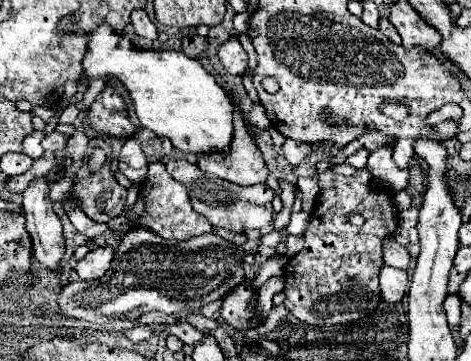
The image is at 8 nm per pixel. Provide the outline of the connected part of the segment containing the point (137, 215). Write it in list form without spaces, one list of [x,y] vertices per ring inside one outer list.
[[[151,163],[149,171],[147,171],[147,179],[141,183],[141,193],[135,201],[135,205],[127,211],[123,211],[119,217],[107,221],[111,233],[122,237],[125,233],[129,233],[131,229],[151,229],[153,233],[157,233],[163,239],[171,239],[171,241],[185,241],[191,239],[195,235],[203,235],[211,231],[211,223],[193,213],[191,201],[187,197],[187,191],[183,189],[183,185],[179,185],[179,181],[175,181],[167,171],[163,163]]]

